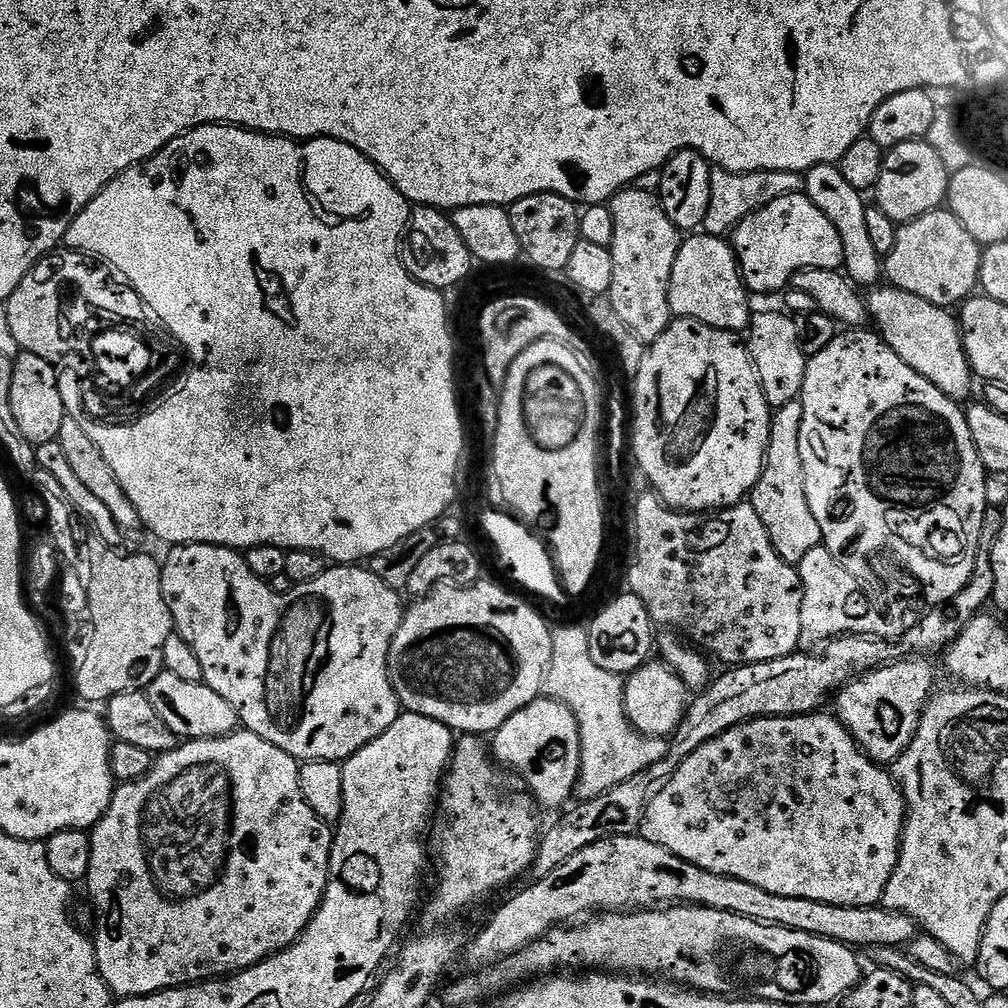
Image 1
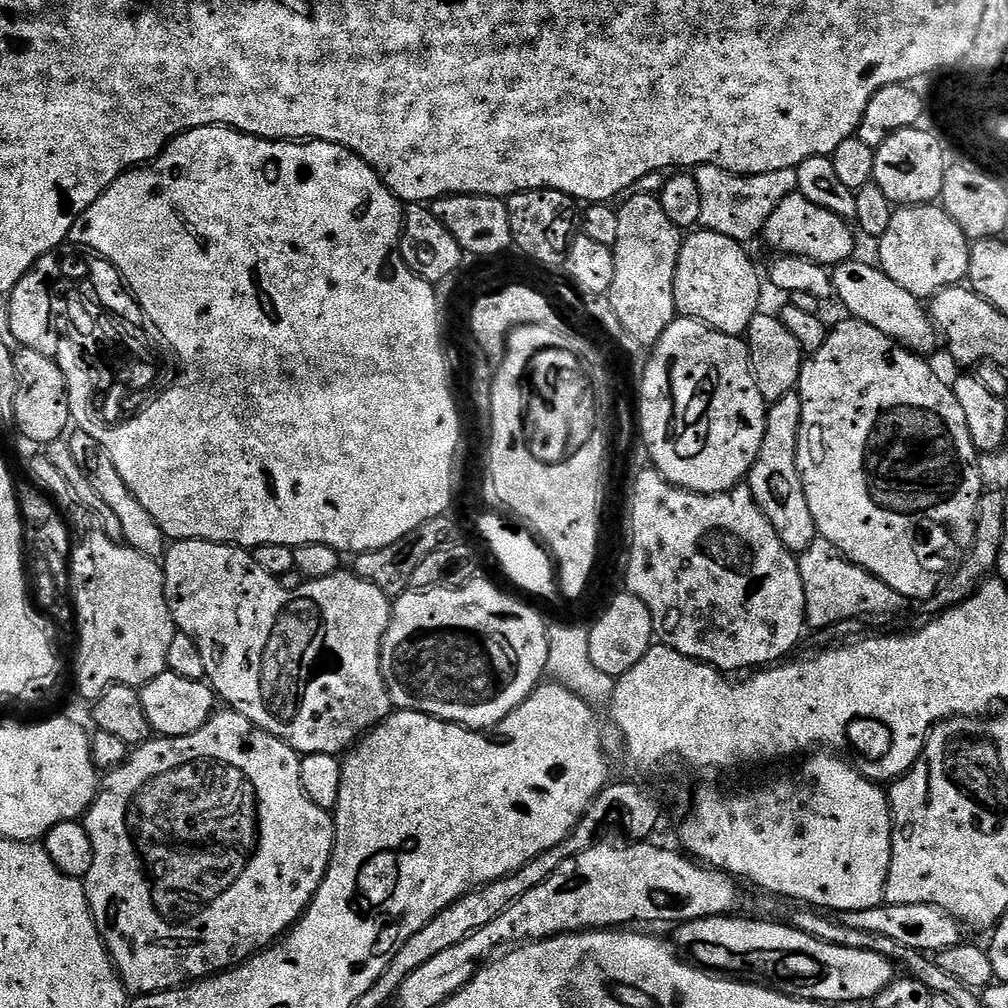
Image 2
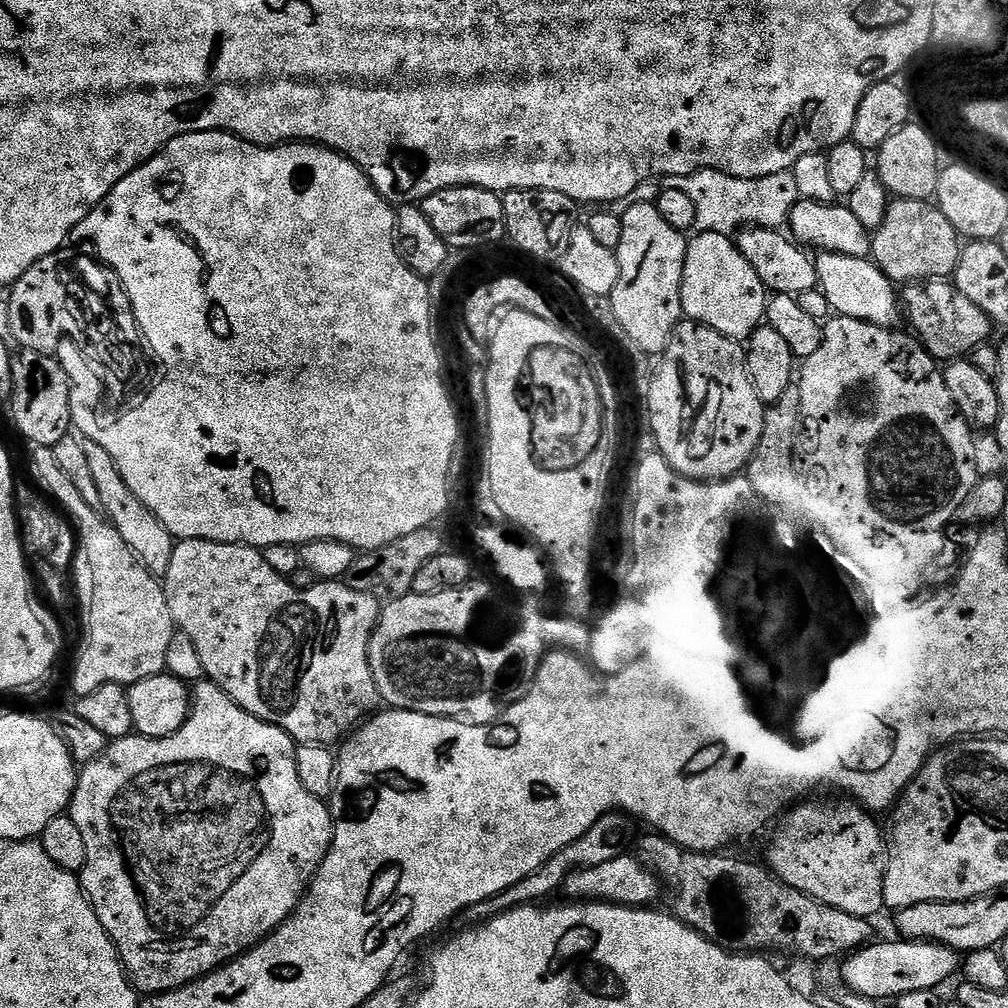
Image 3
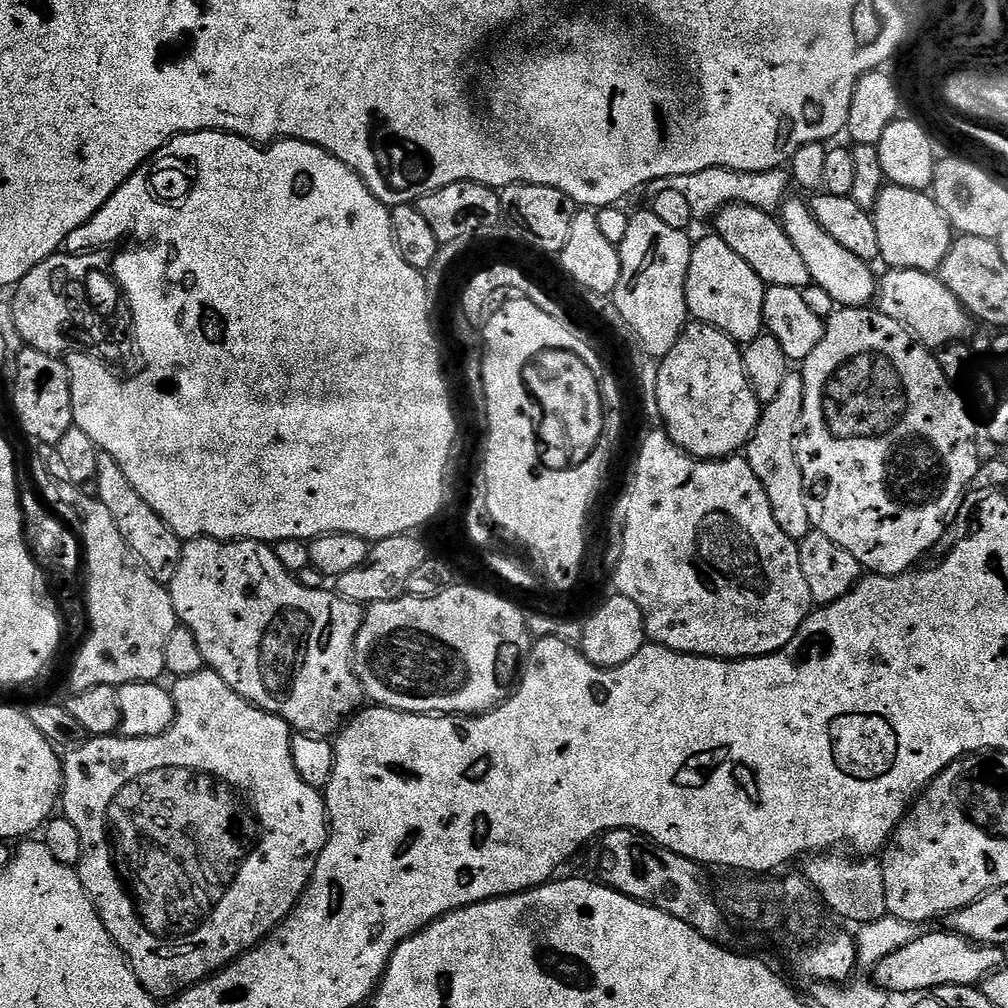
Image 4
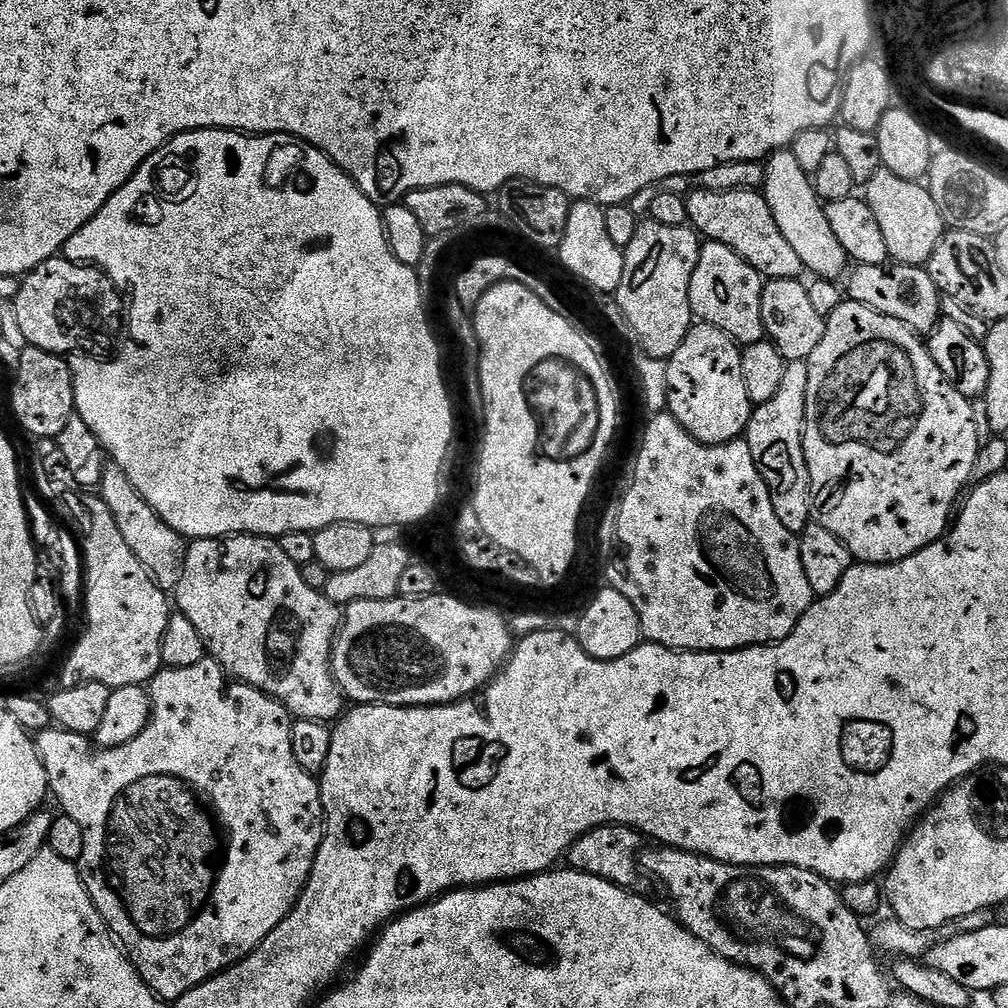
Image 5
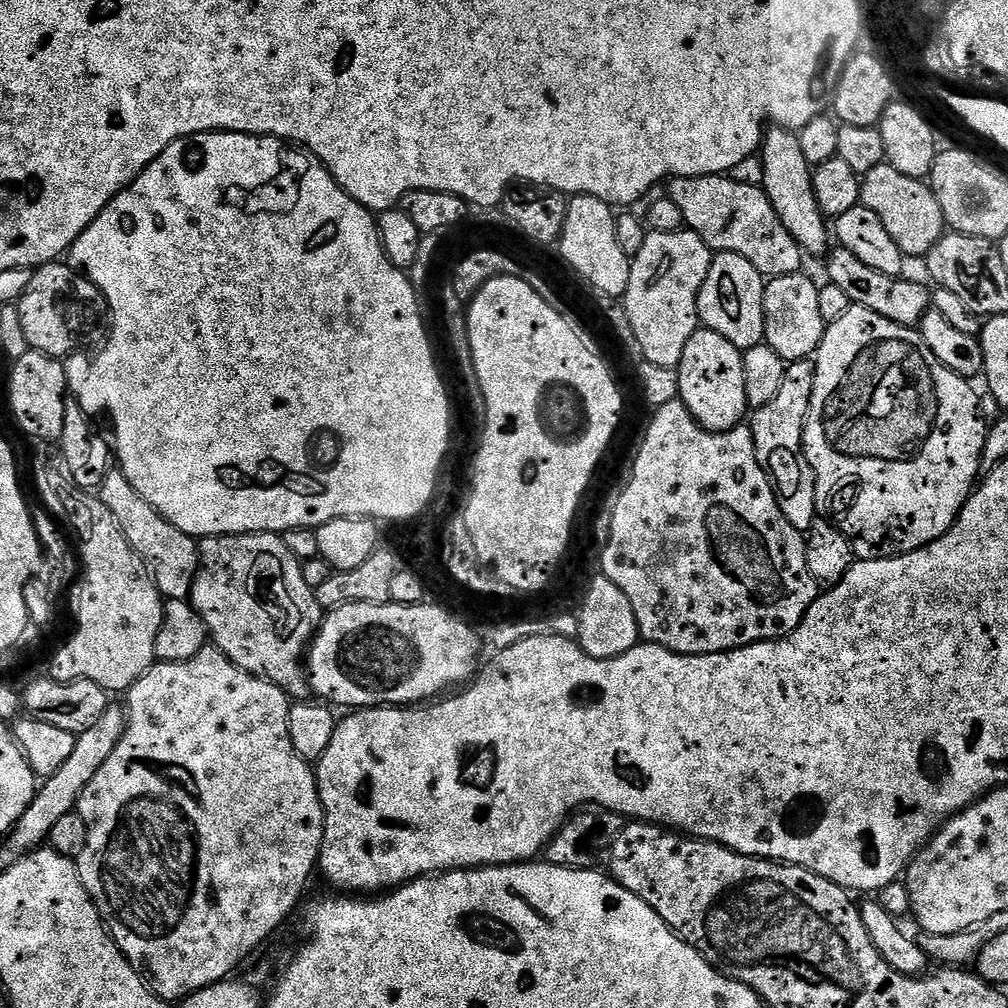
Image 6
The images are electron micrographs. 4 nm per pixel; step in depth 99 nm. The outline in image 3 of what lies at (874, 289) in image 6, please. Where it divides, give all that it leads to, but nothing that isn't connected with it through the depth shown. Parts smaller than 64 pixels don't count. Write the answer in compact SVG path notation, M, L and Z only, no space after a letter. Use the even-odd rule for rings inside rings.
M944 278L909 283L902 292L902 308L906 320L912 323L911 331L923 344L924 351L940 362L967 357L972 354L968 352L974 351L983 342L984 336L994 332L992 319L978 310L978 306L974 306L974 302L970 302L970 298L966 298L955 283Z

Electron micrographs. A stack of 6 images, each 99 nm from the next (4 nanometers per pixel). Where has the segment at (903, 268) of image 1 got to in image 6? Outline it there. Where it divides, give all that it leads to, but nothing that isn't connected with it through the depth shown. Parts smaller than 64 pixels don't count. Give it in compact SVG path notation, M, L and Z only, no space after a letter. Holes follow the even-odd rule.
M887 162L863 173L860 182L860 204L878 214L879 221L886 228L886 234L890 234L894 246L898 246L898 250L904 253L905 257L927 257L929 249L945 235L942 208L938 206L931 187L923 179L894 170L894 166Z

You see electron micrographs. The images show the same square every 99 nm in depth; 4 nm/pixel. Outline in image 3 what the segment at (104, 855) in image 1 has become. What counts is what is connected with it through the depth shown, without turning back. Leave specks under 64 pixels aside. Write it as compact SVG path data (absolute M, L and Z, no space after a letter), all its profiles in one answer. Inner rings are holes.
M211 682L197 683L191 689L190 695L192 698L192 711L188 713L188 721L174 734L170 734L166 738L158 738L157 740L145 740L144 737L133 734L121 740L111 741L107 751L97 758L96 761L83 765L79 769L76 778L76 789L72 795L72 803L70 805L70 815L74 826L78 826L82 839L86 842L86 866L84 867L84 871L79 873L80 882L84 886L84 892L88 895L88 900L92 903L92 908L98 914L98 922L102 922L106 934L110 934L110 938L118 950L120 960L124 964L124 971L132 987L140 994L174 992L177 988L184 988L187 984L193 984L196 980L201 980L204 976L215 972L216 969L223 968L225 964L228 964L238 956L244 955L248 949L256 947L261 940L265 940L267 936L271 936L276 931L278 925L284 924L288 920L288 917L295 912L301 900L304 899L304 894L308 891L308 885L316 877L316 871L320 869L320 863L324 861L328 848L332 845L331 807L325 801L314 798L314 794L310 794L302 786L302 781L298 778L298 766L296 765L296 750L298 745L295 740L290 738L290 734L286 734L281 728L274 726L270 722L254 718L254 714L242 710L242 706L238 706L238 702L234 702L234 698L230 698L230 694L226 694L219 686Z

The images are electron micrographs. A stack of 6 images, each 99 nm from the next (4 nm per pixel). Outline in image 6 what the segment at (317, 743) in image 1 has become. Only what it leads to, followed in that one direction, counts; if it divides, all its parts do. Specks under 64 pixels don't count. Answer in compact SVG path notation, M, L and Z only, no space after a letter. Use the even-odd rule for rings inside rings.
M249 532L247 536L205 536L199 541L199 546L200 568L196 572L196 581L192 587L190 602L194 606L194 610L198 610L202 622L206 622L211 643L215 647L221 648L226 654L226 658L230 658L230 662L234 662L234 666L238 666L258 678L274 682L274 686L282 689L293 701L307 701L310 696L310 685L304 659L313 636L320 629L322 609L316 600L315 591L310 586L306 586L306 581L302 578L301 561L296 560L294 554L290 554L290 550L286 550L283 539L279 535L270 532Z

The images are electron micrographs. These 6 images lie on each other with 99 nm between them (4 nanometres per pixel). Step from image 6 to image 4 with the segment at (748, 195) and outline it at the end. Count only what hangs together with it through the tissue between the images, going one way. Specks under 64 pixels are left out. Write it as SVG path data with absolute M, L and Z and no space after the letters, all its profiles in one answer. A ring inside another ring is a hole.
M731 204L715 216L715 224L715 235L720 236L722 242L726 242L726 246L730 246L730 250L734 250L734 254L738 254L738 258L742 258L742 262L746 262L766 286L790 286L803 290L812 283L805 260L799 256L798 250L794 250L794 242L790 242L784 225L773 213L745 204Z

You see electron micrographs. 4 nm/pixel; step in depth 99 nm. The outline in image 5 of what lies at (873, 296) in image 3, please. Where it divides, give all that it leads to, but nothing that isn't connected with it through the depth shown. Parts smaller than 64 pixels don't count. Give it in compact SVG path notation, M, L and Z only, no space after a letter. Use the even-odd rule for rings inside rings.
M781 150L768 157L764 164L762 194L770 206L770 214L774 214L774 222L778 222L778 230L782 230L782 238L786 238L794 254L802 258L805 269L813 272L813 277L839 281L845 275L848 255L842 250L842 242L838 242L830 222L826 222L824 204L812 185L811 175L802 170L792 151Z

